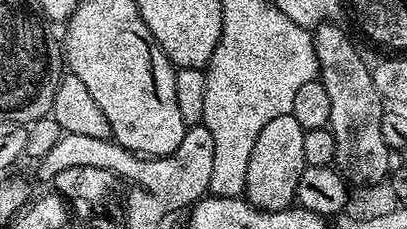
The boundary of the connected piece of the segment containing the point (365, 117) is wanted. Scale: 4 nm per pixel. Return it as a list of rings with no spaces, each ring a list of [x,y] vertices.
[[[325,21],[315,26],[312,36],[318,63],[318,80],[331,101],[328,128],[336,141],[335,166],[353,186],[375,185],[389,174],[388,157],[391,150],[384,143],[380,130],[385,104],[376,91],[374,76],[356,51],[349,37],[335,22]]]

